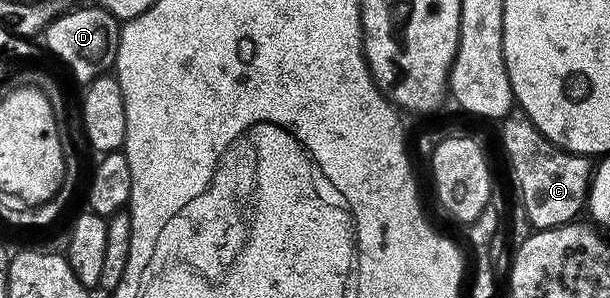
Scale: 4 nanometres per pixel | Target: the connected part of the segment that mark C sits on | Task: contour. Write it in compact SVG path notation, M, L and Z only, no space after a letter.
M513 112L499 123L500 142L504 145L504 154L512 161L512 170L516 173L516 182L520 185L520 198L524 201L524 214L528 222L536 230L549 230L555 226L567 226L569 222L581 217L588 200L588 190L592 187L594 162L591 157L583 154L571 154L569 150L561 150L555 146L534 123L523 114Z

